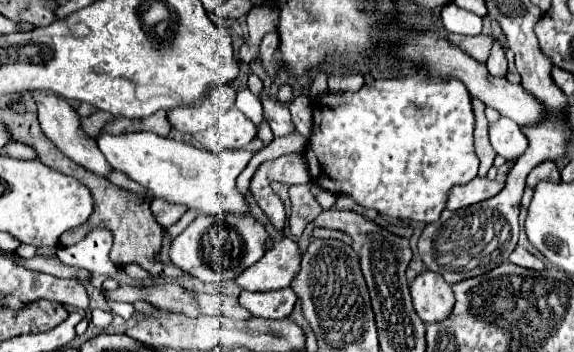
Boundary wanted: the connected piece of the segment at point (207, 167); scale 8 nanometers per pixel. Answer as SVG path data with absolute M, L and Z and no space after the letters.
M105 133L97 139L97 145L113 169L127 173L135 183L149 189L153 197L161 197L169 203L195 207L203 215L249 213L247 201L239 195L239 191L235 191L235 179L255 152L239 149L213 155L211 151L169 137L159 137L155 133Z

